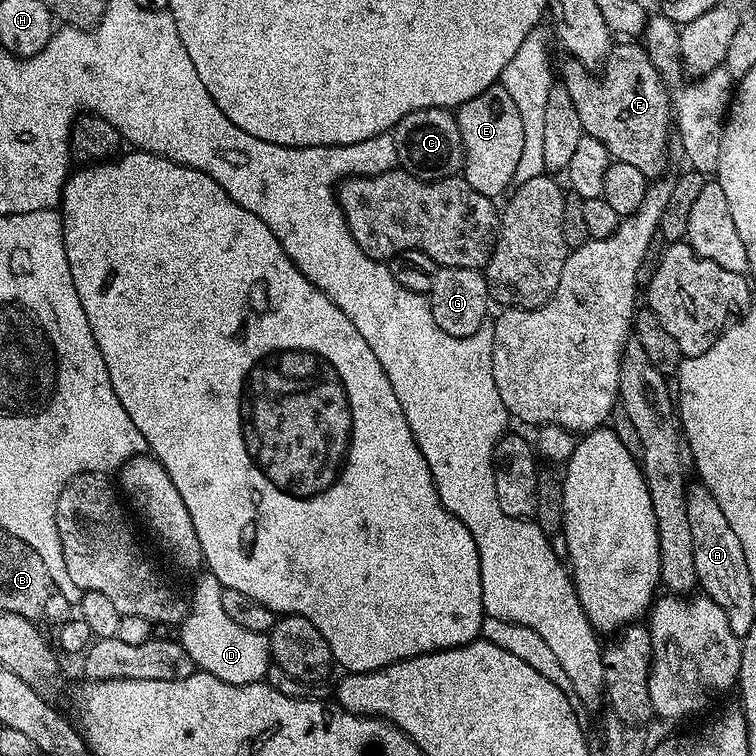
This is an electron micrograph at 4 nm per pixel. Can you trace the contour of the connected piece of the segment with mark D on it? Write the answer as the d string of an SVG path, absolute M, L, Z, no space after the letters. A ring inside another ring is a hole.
M204 570L199 573L190 596L190 611L186 617L188 640L186 647L193 665L201 672L214 674L227 684L259 684L265 679L268 664L273 663L268 636L263 632L251 632L246 626L238 626L226 609L222 607L222 585L214 574Z

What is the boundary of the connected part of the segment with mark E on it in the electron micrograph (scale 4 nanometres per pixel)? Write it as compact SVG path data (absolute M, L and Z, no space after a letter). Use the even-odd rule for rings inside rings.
M493 86L460 105L455 113L464 147L464 180L470 182L478 194L503 197L513 187L514 170L518 170L524 145L522 118L518 115L518 106L514 106L514 98L510 98L505 88Z

